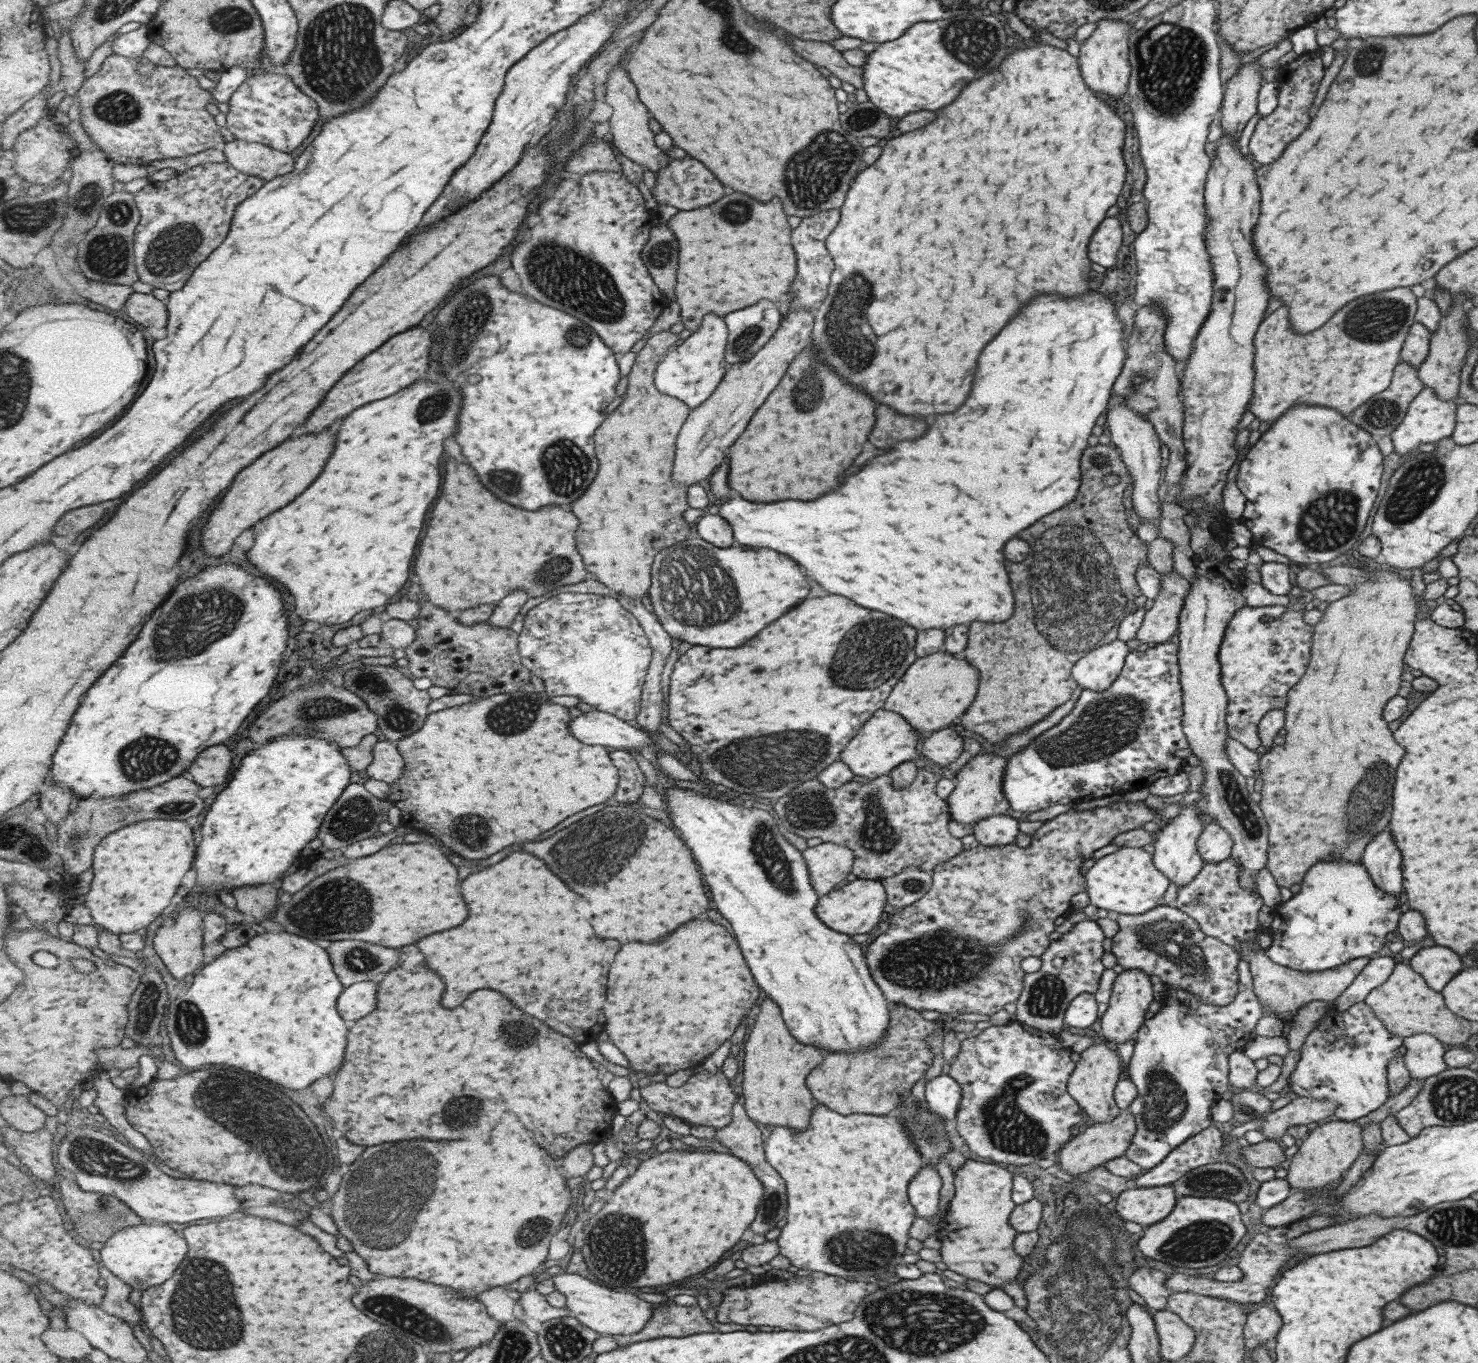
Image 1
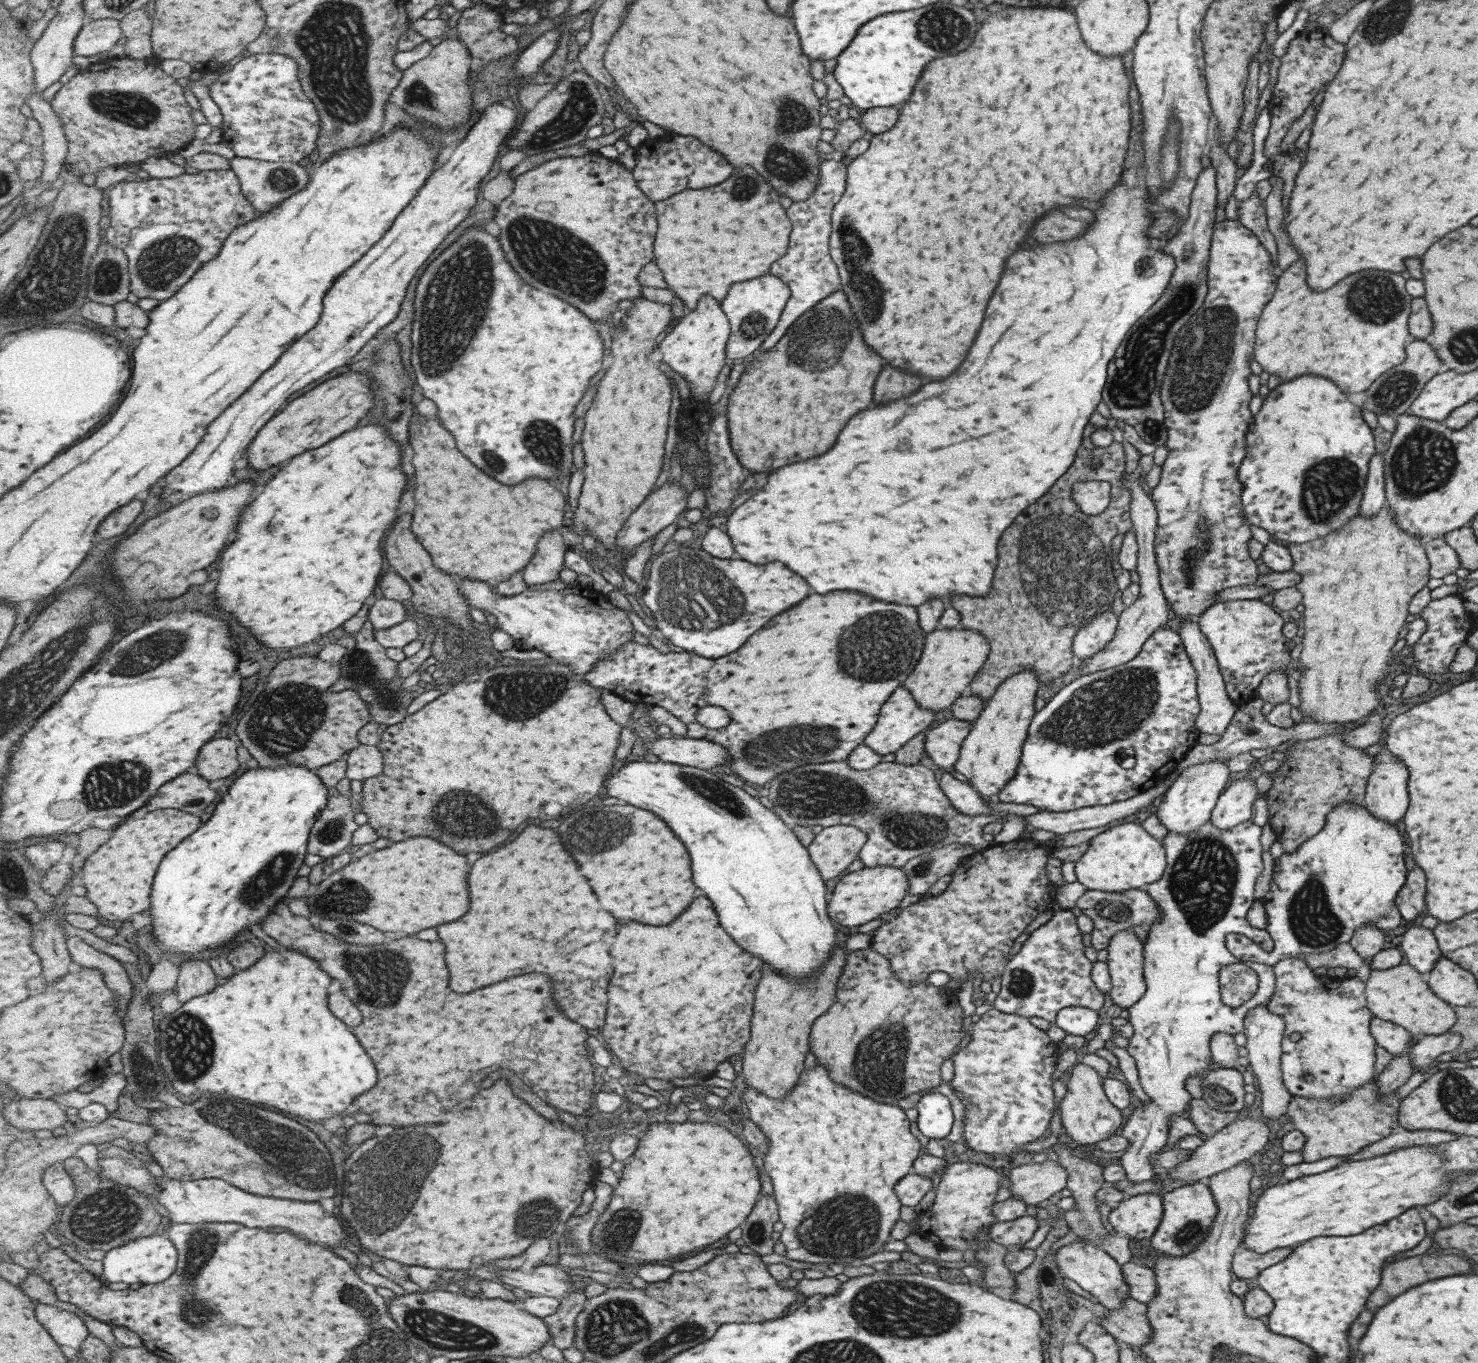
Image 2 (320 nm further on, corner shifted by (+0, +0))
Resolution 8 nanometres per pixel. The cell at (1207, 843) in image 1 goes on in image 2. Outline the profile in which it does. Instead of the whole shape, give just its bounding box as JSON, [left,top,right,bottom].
[1210,778,1258,830]

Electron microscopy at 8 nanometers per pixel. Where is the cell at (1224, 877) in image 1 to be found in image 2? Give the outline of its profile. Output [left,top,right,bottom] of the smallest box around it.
[1119,819,1275,1184]

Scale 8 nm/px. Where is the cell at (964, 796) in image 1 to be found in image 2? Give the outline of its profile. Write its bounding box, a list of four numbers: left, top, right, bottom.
[953,669,1038,796]

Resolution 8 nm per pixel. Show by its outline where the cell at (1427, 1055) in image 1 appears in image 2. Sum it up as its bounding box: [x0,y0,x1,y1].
[1369,1017,1411,1055]

